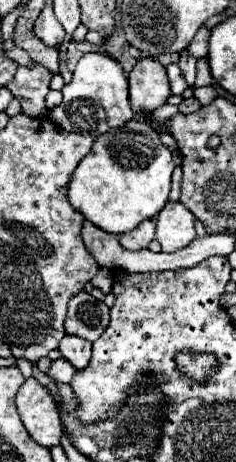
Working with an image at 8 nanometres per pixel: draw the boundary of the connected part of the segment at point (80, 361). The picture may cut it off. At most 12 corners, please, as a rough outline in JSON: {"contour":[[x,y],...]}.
{"contour":[[66,334],[58,346],[60,354],[78,370],[92,356],[92,342]]}

